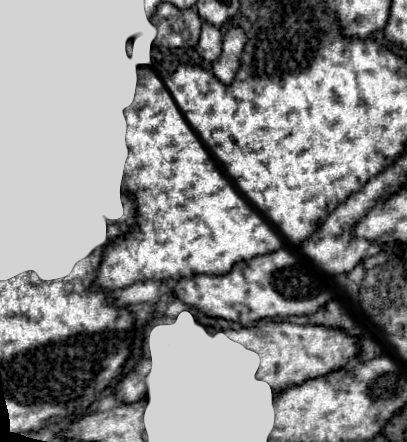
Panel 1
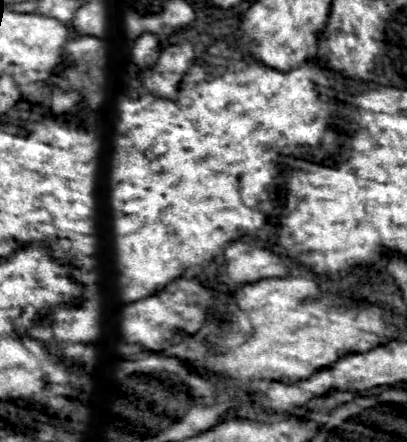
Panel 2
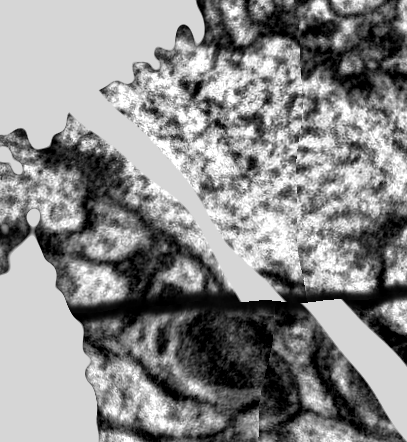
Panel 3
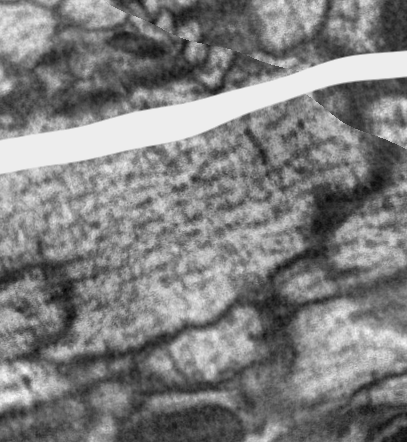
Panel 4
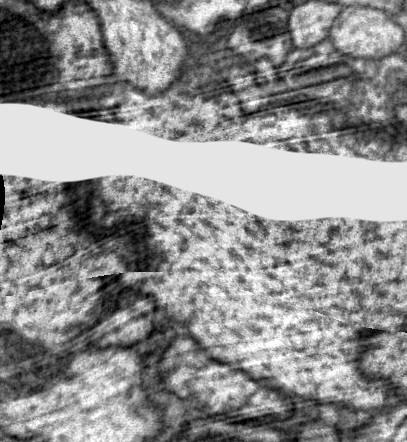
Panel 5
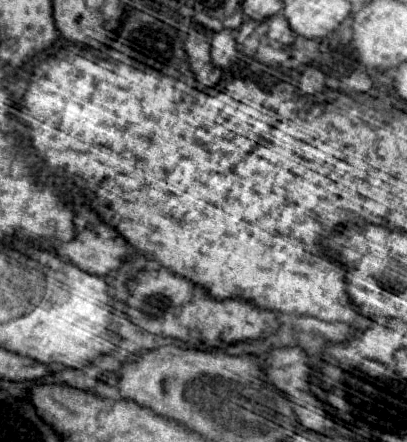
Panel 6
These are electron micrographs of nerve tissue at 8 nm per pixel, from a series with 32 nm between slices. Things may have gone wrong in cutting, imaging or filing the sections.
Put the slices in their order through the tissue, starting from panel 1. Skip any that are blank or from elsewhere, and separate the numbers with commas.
1, 6, 3, 4, 5, 2

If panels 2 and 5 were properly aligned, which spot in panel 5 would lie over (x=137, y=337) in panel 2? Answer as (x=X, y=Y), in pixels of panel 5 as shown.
(x=229, y=401)

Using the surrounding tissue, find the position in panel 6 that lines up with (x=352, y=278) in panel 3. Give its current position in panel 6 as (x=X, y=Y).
(x=319, y=281)

